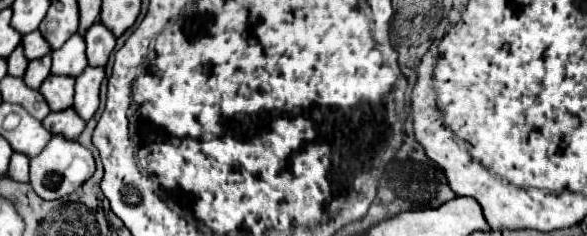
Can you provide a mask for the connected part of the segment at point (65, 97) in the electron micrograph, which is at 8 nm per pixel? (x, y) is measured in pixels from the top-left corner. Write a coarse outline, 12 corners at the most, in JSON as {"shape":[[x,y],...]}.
{"shape":[[49,75],[39,87],[51,111],[73,105],[75,79]]}

